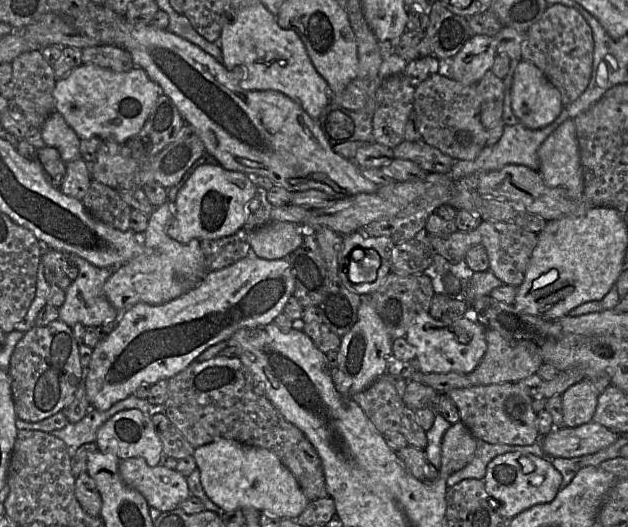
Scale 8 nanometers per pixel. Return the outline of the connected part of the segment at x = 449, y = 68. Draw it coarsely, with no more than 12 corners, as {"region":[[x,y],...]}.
{"region":[[472,35],[438,74],[476,85],[491,70],[494,37]]}

